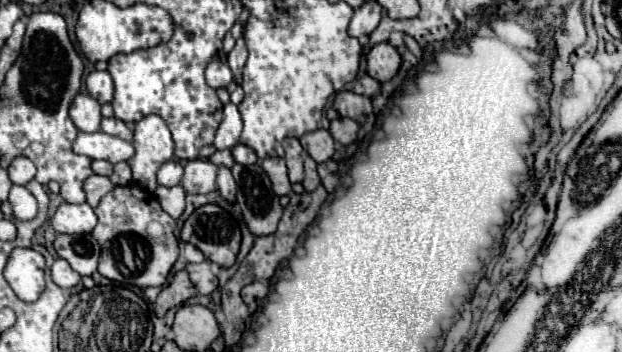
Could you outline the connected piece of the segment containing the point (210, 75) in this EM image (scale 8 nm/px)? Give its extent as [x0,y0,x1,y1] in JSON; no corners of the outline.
[205,54,233,88]

